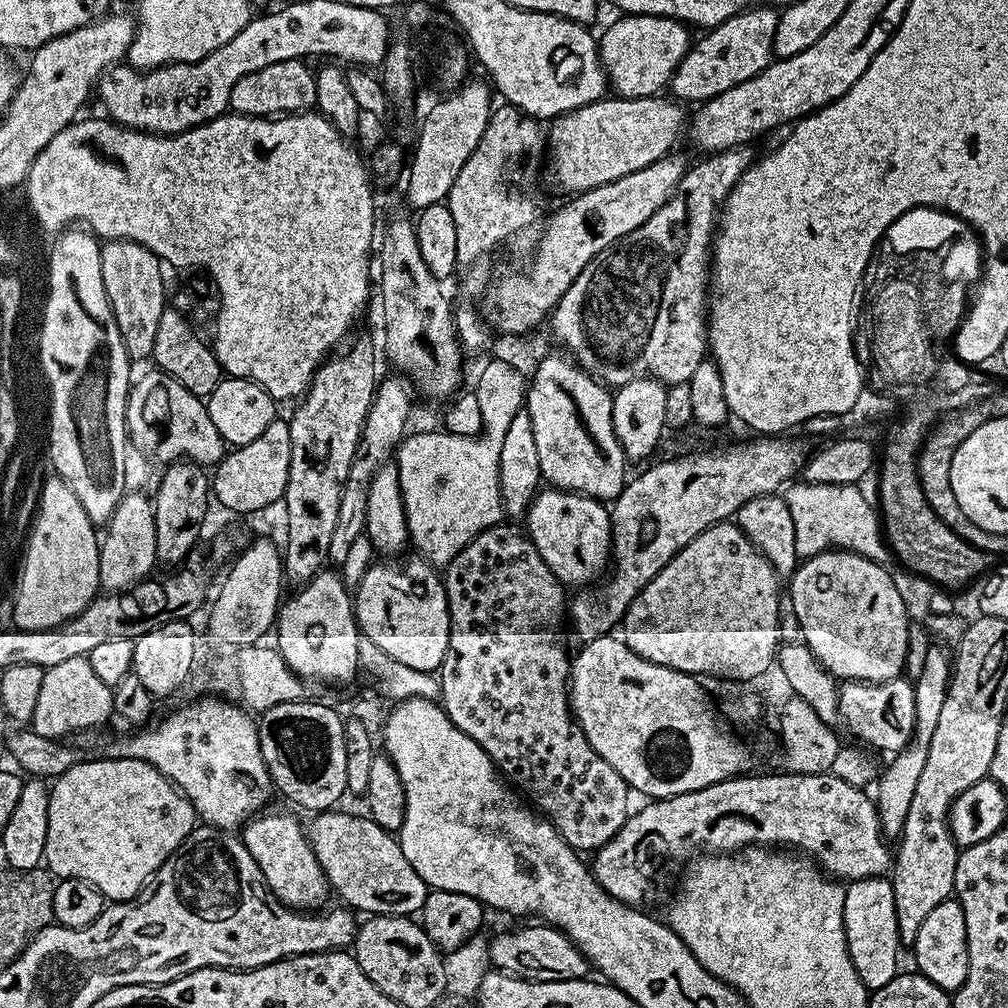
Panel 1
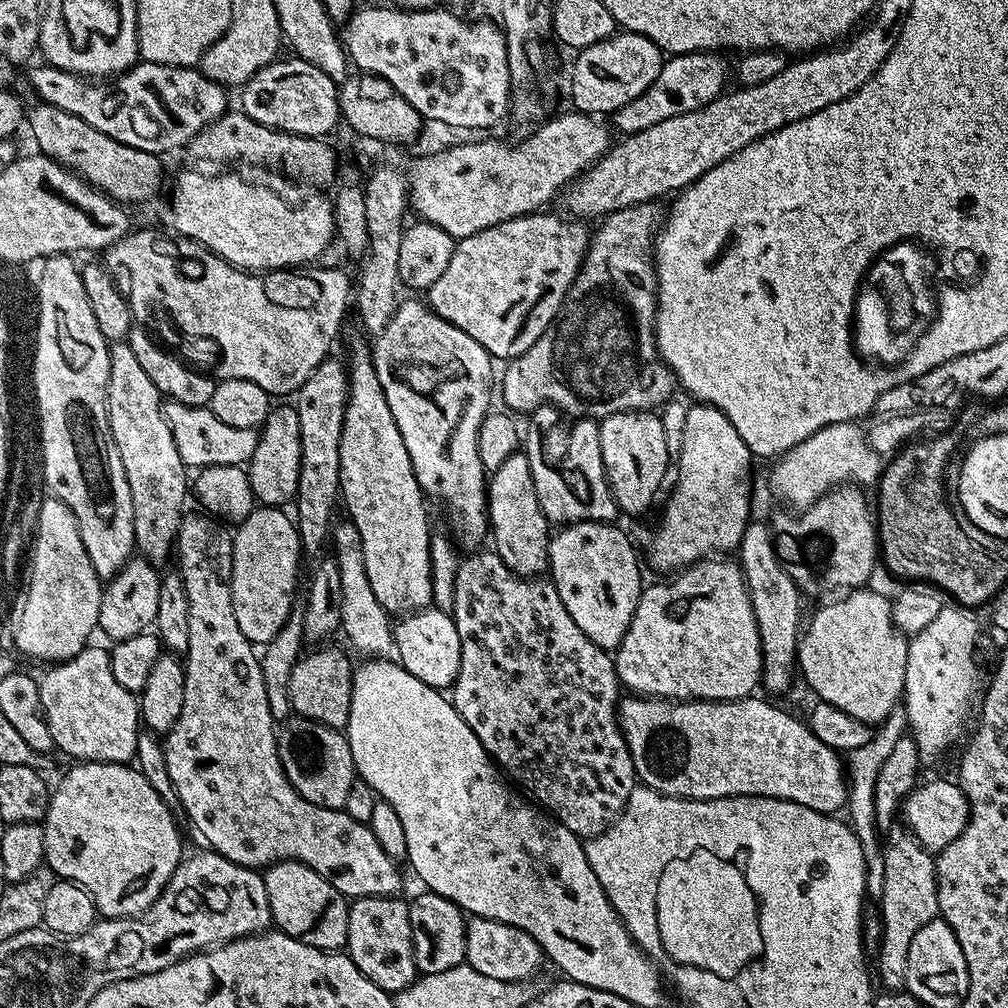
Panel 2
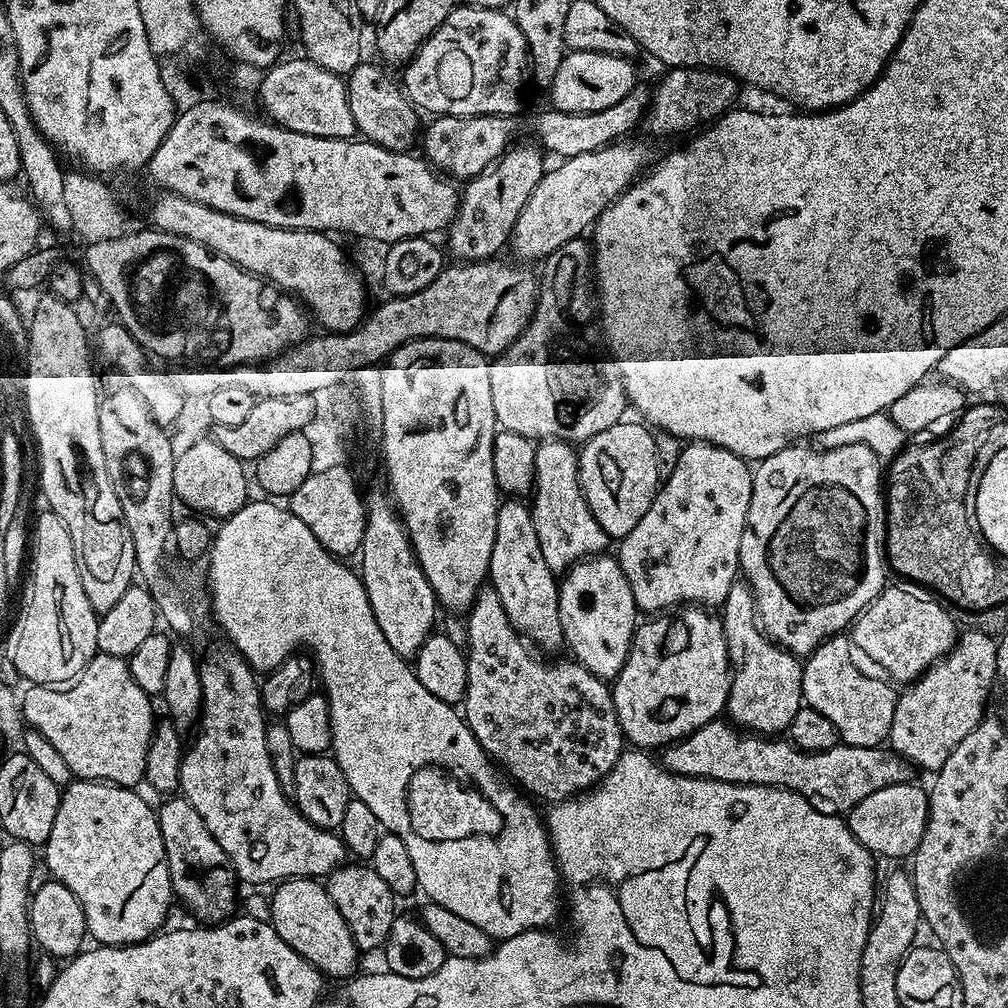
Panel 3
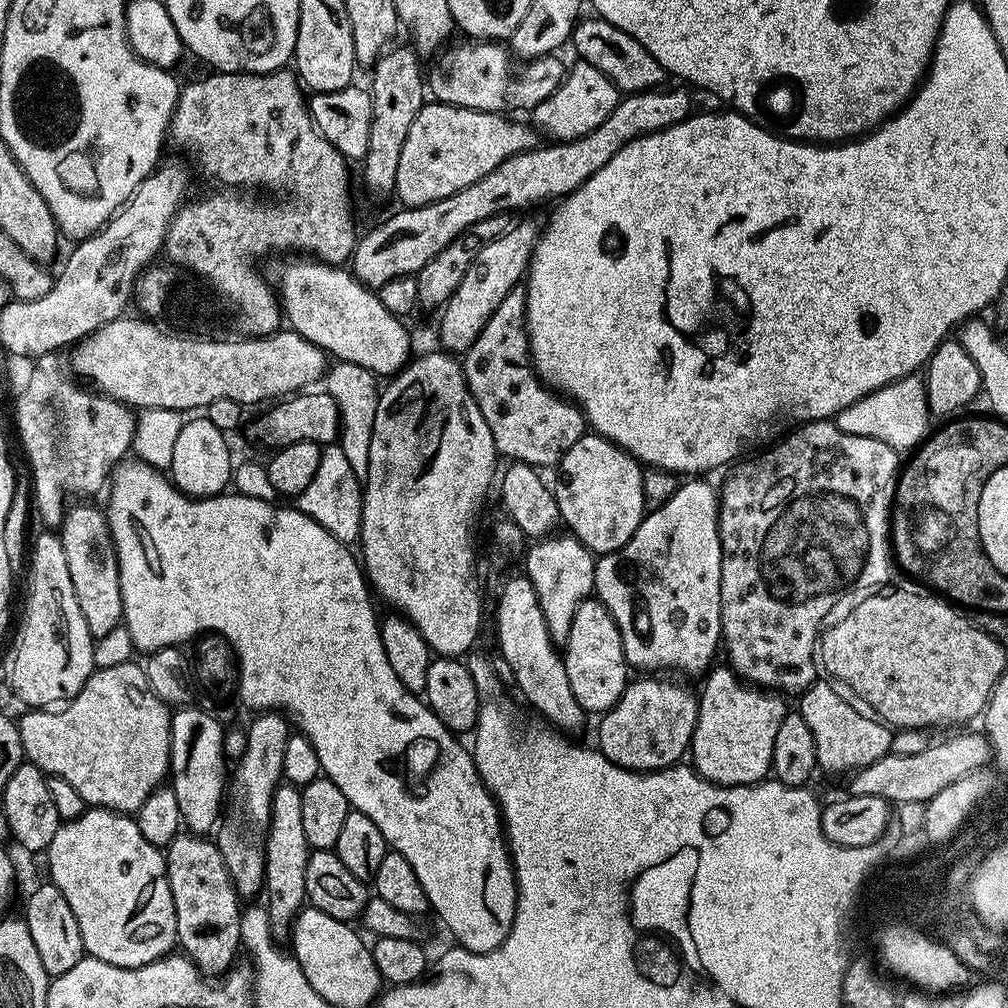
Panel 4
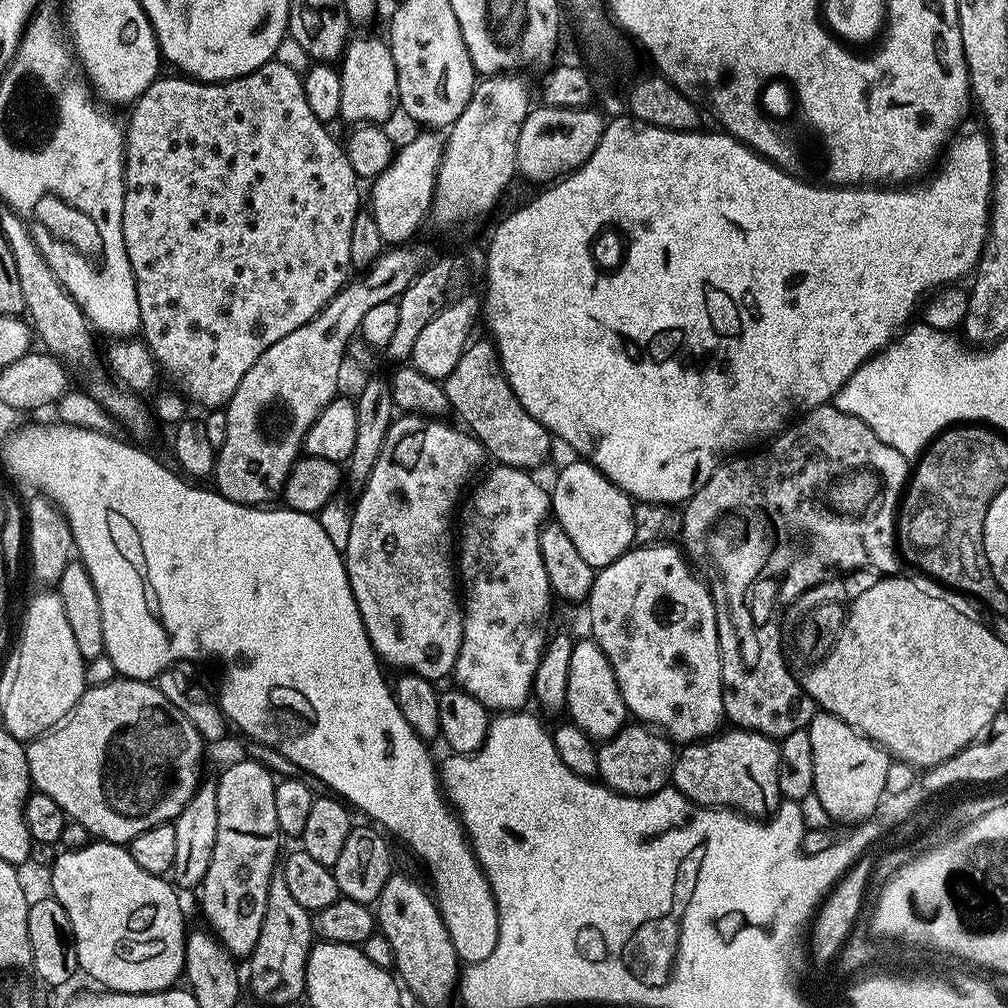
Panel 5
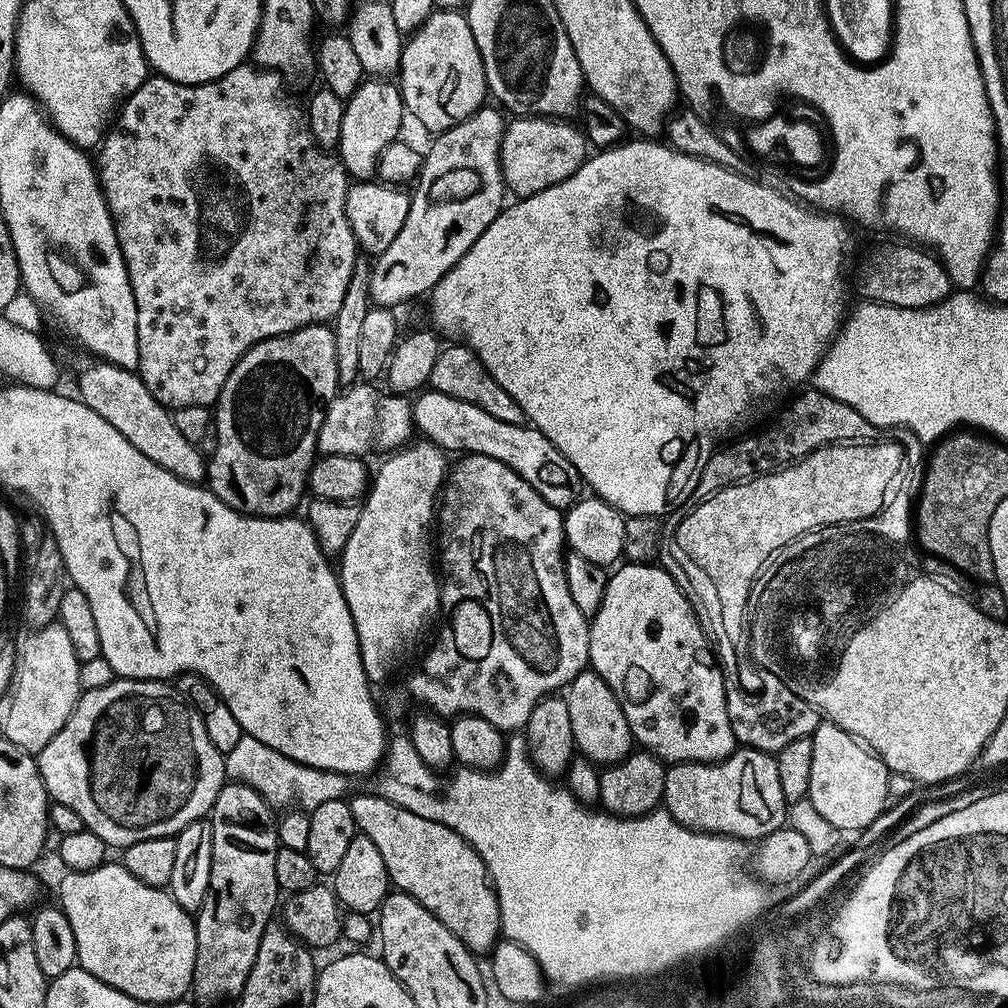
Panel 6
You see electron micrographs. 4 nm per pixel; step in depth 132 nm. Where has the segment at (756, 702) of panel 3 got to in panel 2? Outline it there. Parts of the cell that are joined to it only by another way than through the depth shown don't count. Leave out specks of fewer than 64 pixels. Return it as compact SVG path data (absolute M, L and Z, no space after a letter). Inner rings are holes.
M749 523L740 539L738 563L744 572L744 581L748 587L750 602L754 606L754 618L758 622L758 634L762 642L763 691L784 692L792 684L792 675L797 675L798 672L798 641L802 636L802 593L780 563L773 529L769 525L768 528L764 524Z

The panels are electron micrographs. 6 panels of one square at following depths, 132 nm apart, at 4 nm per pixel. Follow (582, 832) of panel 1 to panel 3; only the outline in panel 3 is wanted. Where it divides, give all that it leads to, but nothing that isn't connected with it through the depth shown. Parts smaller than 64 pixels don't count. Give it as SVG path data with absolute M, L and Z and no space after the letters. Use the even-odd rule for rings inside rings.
M491 586L481 587L477 592L472 607L467 609L466 623L468 673L462 715L484 751L525 793L533 792L547 802L570 800L596 787L606 774L610 774L610 770L614 770L626 750L611 687L571 658L560 660L557 664L543 664L532 653L533 645L516 631Z

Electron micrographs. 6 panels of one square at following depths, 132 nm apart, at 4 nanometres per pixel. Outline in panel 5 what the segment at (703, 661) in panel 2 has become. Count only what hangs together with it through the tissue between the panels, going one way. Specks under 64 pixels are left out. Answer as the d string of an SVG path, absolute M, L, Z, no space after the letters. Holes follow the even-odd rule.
M640 722L629 723L597 747L599 779L626 796L648 796L669 783L674 759L672 747L673 741L657 729Z

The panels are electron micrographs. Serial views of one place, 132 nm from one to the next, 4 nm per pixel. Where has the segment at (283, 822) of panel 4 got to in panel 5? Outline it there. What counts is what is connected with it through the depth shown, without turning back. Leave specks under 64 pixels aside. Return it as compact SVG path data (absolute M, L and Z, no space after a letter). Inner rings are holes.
M273 875L266 898L266 914L262 918L262 930L258 942L247 961L252 975L252 992L268 1004L290 1004L305 995L306 966L314 943L314 916L290 894L286 878Z

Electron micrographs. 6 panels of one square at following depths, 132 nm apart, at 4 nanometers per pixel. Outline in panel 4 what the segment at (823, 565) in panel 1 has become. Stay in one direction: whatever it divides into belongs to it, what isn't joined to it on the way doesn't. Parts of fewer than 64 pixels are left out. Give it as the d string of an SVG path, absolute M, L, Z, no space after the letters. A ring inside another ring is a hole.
M831 683L828 684L811 684L799 697L799 714L806 718L810 734L814 734L817 765L823 771L825 768L828 772L851 774L856 769L865 768L870 762L888 755L894 735L893 729L871 715L863 716L850 701L843 700L831 688Z

